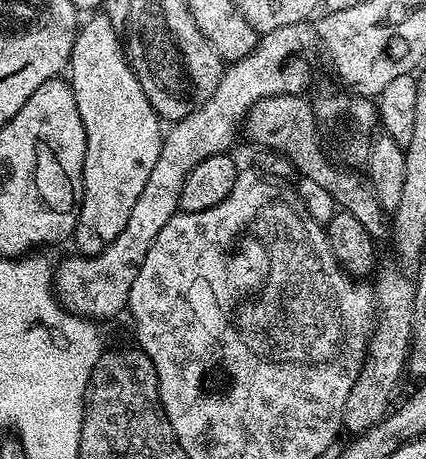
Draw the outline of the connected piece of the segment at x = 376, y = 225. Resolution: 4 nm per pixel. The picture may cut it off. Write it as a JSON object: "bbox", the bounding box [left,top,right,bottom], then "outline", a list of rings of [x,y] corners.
{"bbox":[248,94,387,240],"outline":[[[276,94],[270,98],[264,98],[249,109],[248,126],[249,138],[253,142],[258,142],[258,147],[284,154],[293,162],[301,178],[315,180],[315,184],[327,188],[327,192],[331,192],[338,207],[351,212],[351,216],[355,216],[355,220],[359,220],[359,224],[367,228],[370,236],[375,240],[381,240],[384,234],[386,237],[387,212],[381,207],[373,191],[372,182],[362,171],[361,174],[357,171],[360,169],[338,164],[327,153],[323,145],[323,131],[317,124],[317,111],[312,101],[308,102],[301,94]]]}

